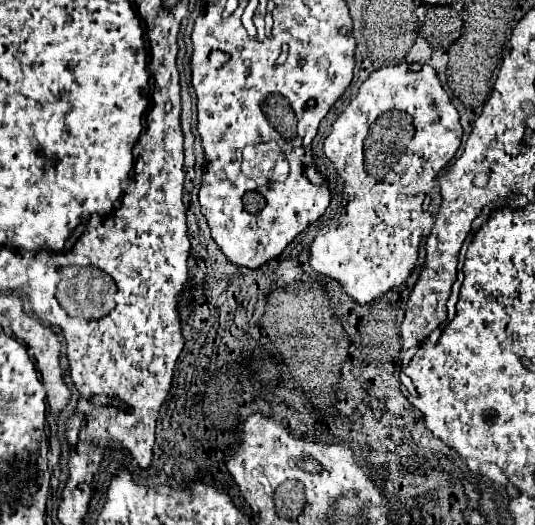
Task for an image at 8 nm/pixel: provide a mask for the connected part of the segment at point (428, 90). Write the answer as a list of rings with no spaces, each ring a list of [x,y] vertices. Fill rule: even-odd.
[[[400,63],[374,71],[360,85],[358,95],[336,119],[330,135],[324,141],[326,157],[334,163],[344,179],[344,193],[337,216],[319,231],[310,247],[310,265],[316,271],[340,281],[344,291],[359,305],[366,305],[392,287],[402,285],[418,261],[420,237],[430,225],[430,213],[424,205],[424,199],[429,195],[434,205],[439,207],[441,199],[435,190],[434,181],[440,171],[452,161],[454,153],[460,147],[460,141],[460,115],[430,65],[424,65],[420,71],[410,71],[404,63]],[[370,129],[376,141],[372,143],[372,155],[364,155],[364,145]]]

